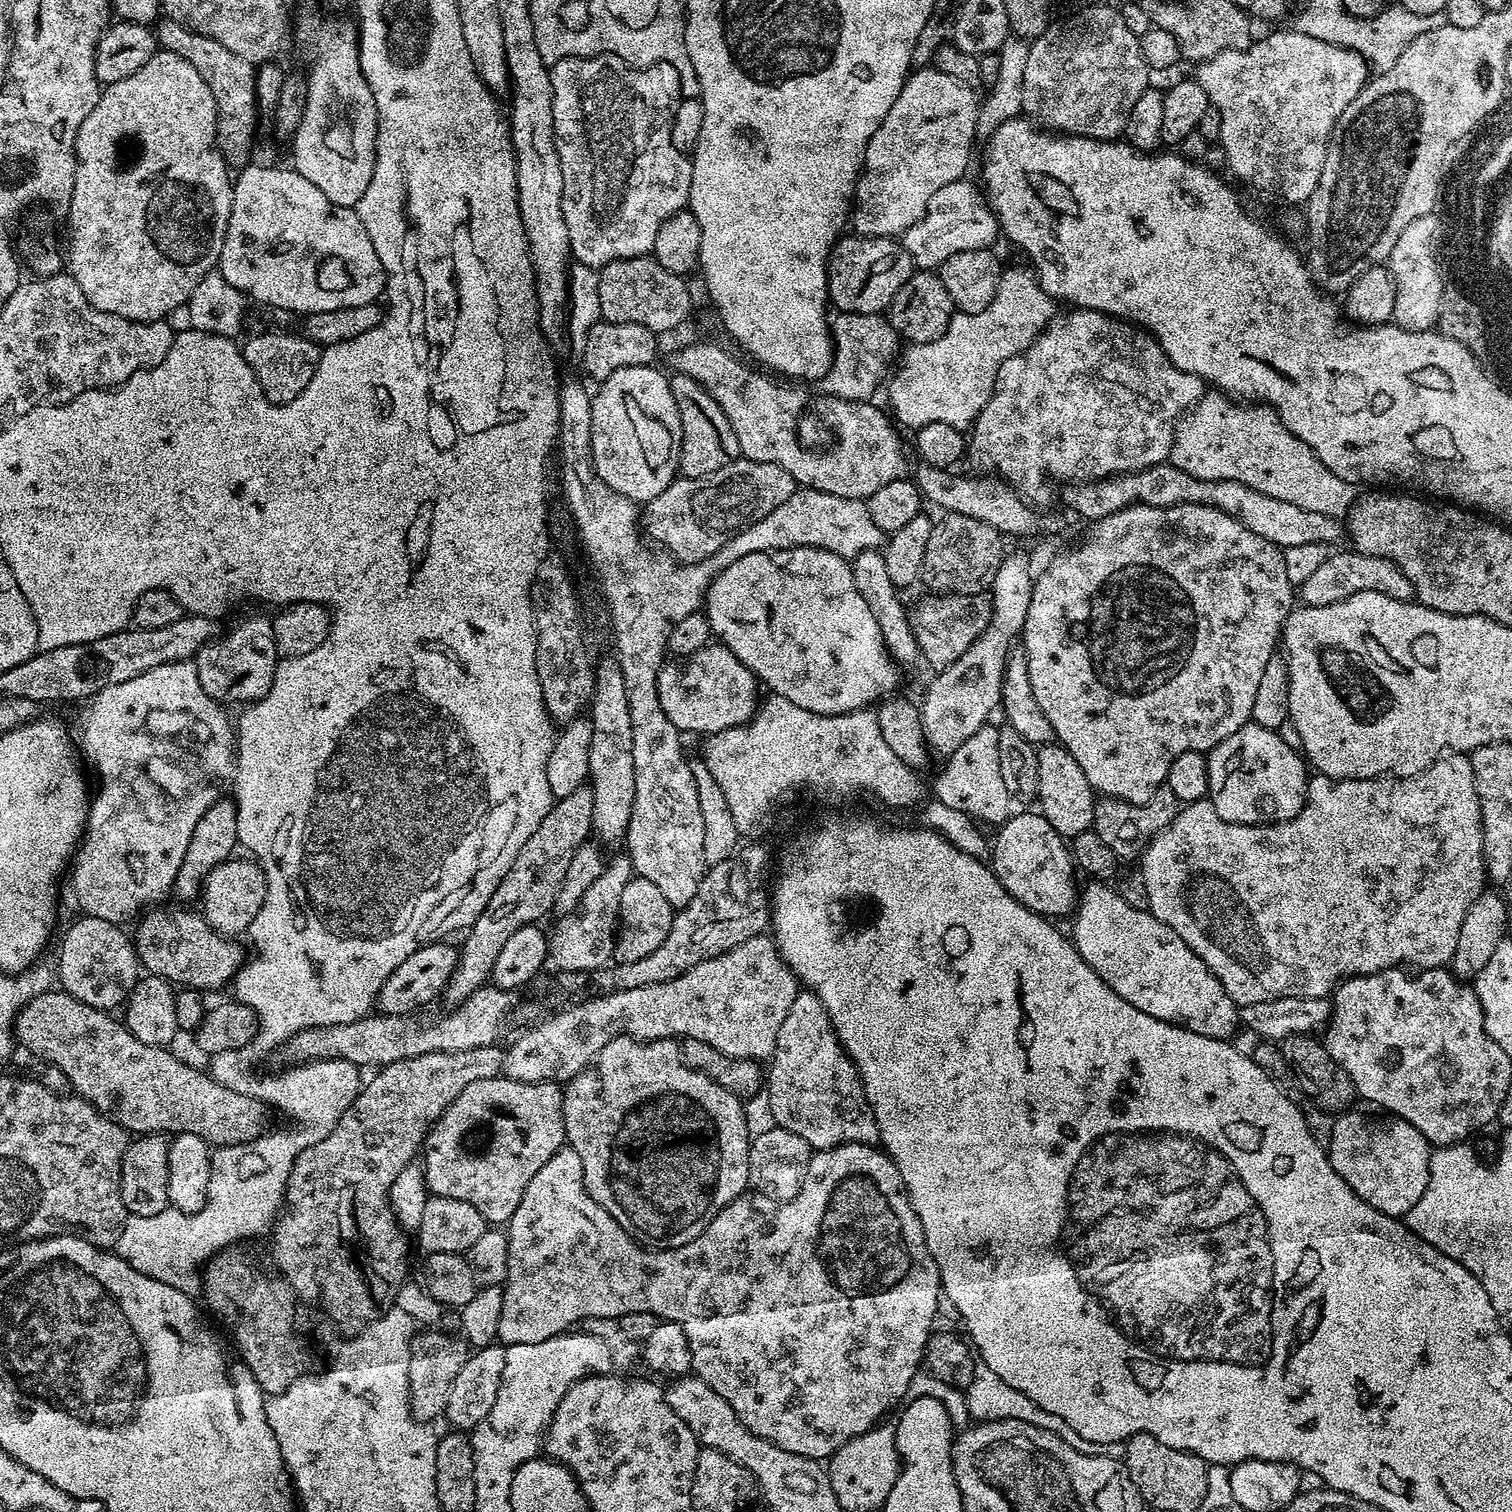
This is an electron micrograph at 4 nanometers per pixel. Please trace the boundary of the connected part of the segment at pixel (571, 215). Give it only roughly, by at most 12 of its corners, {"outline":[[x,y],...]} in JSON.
{"outline":[[549,67],[572,259],[649,255],[688,207],[680,75]]}

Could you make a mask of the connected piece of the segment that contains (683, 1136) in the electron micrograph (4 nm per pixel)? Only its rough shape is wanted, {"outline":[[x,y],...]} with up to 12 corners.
{"outline":[[675,1039],[567,1081],[584,1189],[651,1250],[749,1191],[741,1097]]}

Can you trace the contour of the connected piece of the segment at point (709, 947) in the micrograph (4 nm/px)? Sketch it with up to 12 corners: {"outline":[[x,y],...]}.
{"outline":[[768,852],[704,873],[662,944],[597,968],[597,993],[670,982],[770,924]]}

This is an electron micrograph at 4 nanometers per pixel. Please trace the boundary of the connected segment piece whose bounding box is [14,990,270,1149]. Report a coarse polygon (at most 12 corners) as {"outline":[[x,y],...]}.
{"outline":[[63,990],[14,1036],[129,1134],[269,1131],[222,1086]]}

